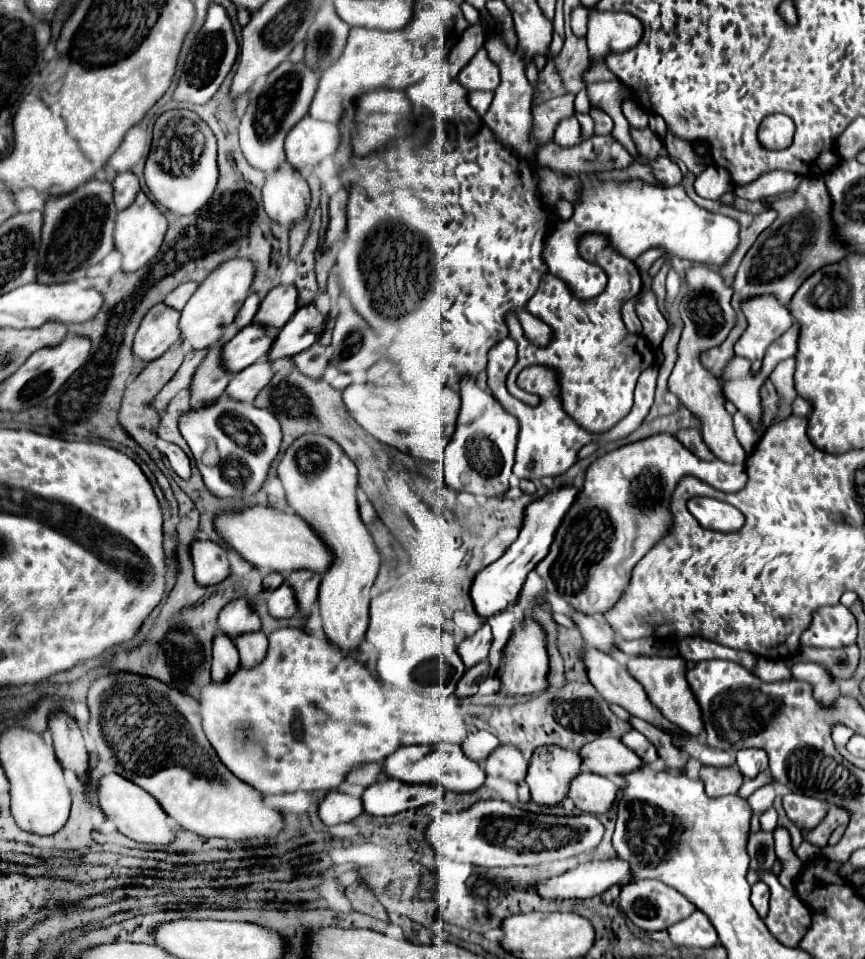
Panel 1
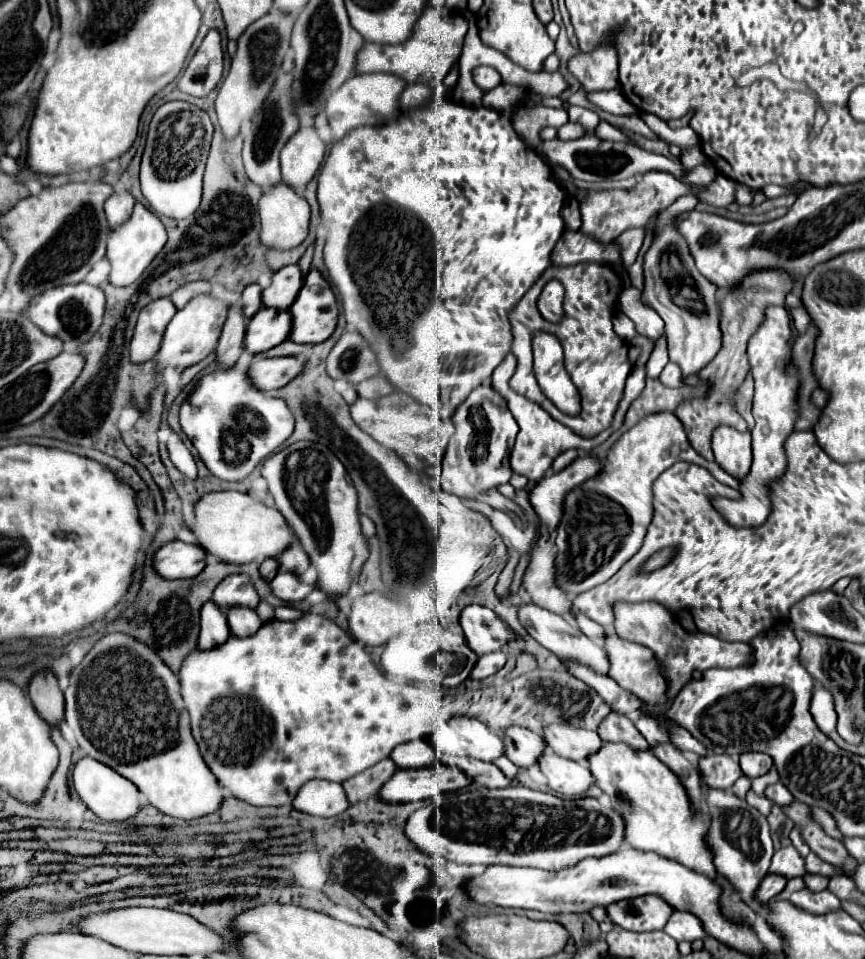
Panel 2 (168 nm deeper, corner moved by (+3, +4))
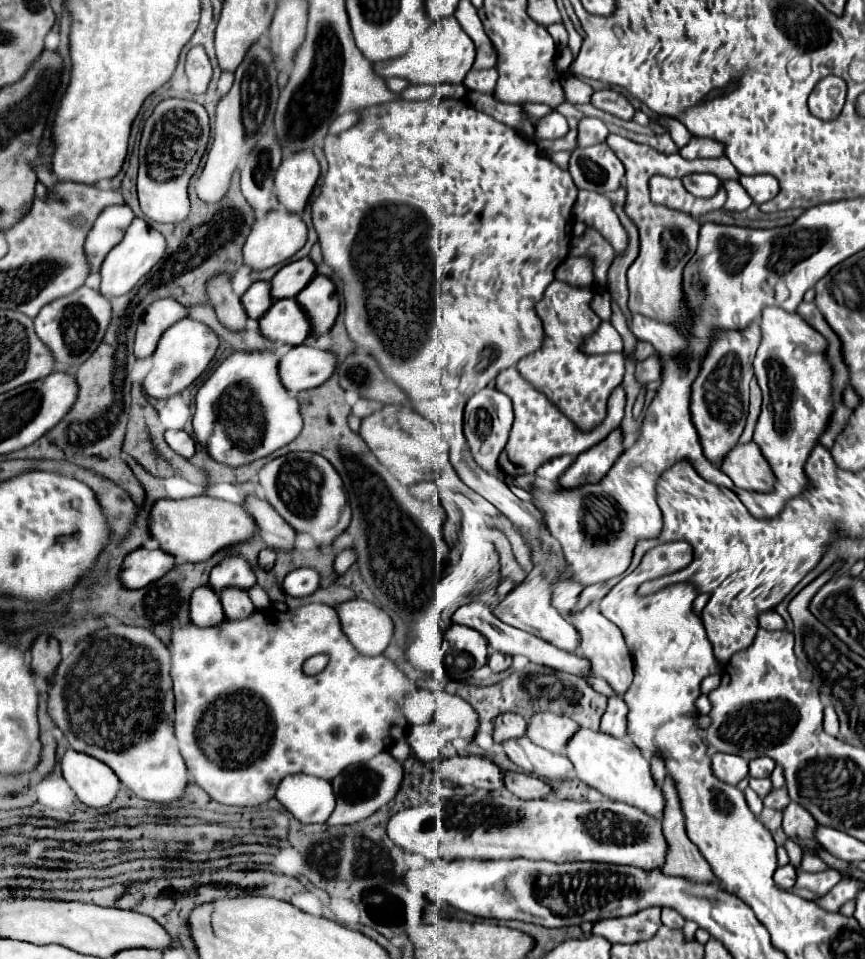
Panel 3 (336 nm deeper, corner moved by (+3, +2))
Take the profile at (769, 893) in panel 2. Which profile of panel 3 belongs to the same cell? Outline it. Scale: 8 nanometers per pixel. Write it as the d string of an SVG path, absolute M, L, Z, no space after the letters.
M791 863L785 865L785 867L777 867L777 871L775 871L777 887L791 889L795 885L795 879L797 879L797 871L795 871L795 867Z

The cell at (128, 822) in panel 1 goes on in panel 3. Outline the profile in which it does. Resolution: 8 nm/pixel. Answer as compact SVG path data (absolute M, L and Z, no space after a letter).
M67 749L61 757L61 771L69 787L87 807L107 807L121 789L117 775L87 753Z

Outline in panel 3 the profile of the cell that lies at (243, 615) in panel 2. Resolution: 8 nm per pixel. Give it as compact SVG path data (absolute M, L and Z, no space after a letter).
M229 587L227 591L221 591L219 597L227 619L243 619L255 611L247 591L235 591L235 587Z

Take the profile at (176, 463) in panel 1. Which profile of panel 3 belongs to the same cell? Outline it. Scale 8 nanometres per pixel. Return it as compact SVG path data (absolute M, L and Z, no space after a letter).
M165 431L165 441L177 455L185 459L191 459L195 455L195 441L185 431Z

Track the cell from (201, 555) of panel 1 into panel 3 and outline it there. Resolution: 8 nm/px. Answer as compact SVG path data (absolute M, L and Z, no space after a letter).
M135 549L125 555L119 581L125 589L143 589L163 577L173 565L175 559L161 549Z

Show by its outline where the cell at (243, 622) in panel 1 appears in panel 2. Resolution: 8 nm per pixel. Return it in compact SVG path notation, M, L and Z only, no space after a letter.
M229 575L217 585L211 601L215 605L219 605L219 609L223 613L227 613L227 609L231 609L235 605L257 609L259 595L247 575Z

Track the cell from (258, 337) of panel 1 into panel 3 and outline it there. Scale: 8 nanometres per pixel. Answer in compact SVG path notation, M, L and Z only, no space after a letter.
M279 299L259 319L261 333L277 343L301 345L311 335L311 321L297 299Z

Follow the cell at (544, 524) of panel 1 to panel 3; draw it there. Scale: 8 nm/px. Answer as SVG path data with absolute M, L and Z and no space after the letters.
M615 429L601 443L581 453L577 461L563 473L559 485L579 487L583 483L599 483L623 453L621 437L621 429Z

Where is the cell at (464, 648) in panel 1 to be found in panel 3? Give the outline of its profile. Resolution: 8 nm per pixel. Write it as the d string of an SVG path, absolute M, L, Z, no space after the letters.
M473 601L469 605L463 605L455 611L453 615L453 623L459 623L459 625L467 625L471 629L477 629L479 633L483 633L489 641L489 647L495 649L495 651L501 651L501 653L507 653L507 655L525 655L529 661L533 663L539 663L539 665L547 665L547 667L553 667L557 671L567 671L567 673L573 673L573 675L579 675L579 677L585 677L589 675L589 663L585 657L581 655L575 655L575 653L567 653L563 649L557 649L553 647L551 643L531 635L531 633L525 633L521 629L515 629L511 625L505 625L503 621L499 621L491 609L485 605L485 603L479 603L479 601Z

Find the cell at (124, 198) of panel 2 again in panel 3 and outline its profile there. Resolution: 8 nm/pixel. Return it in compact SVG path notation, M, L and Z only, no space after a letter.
M127 205L107 207L99 215L99 219L95 221L85 241L85 255L89 261L91 273L99 271L105 255L123 239L123 233L131 225L133 219L135 215Z

